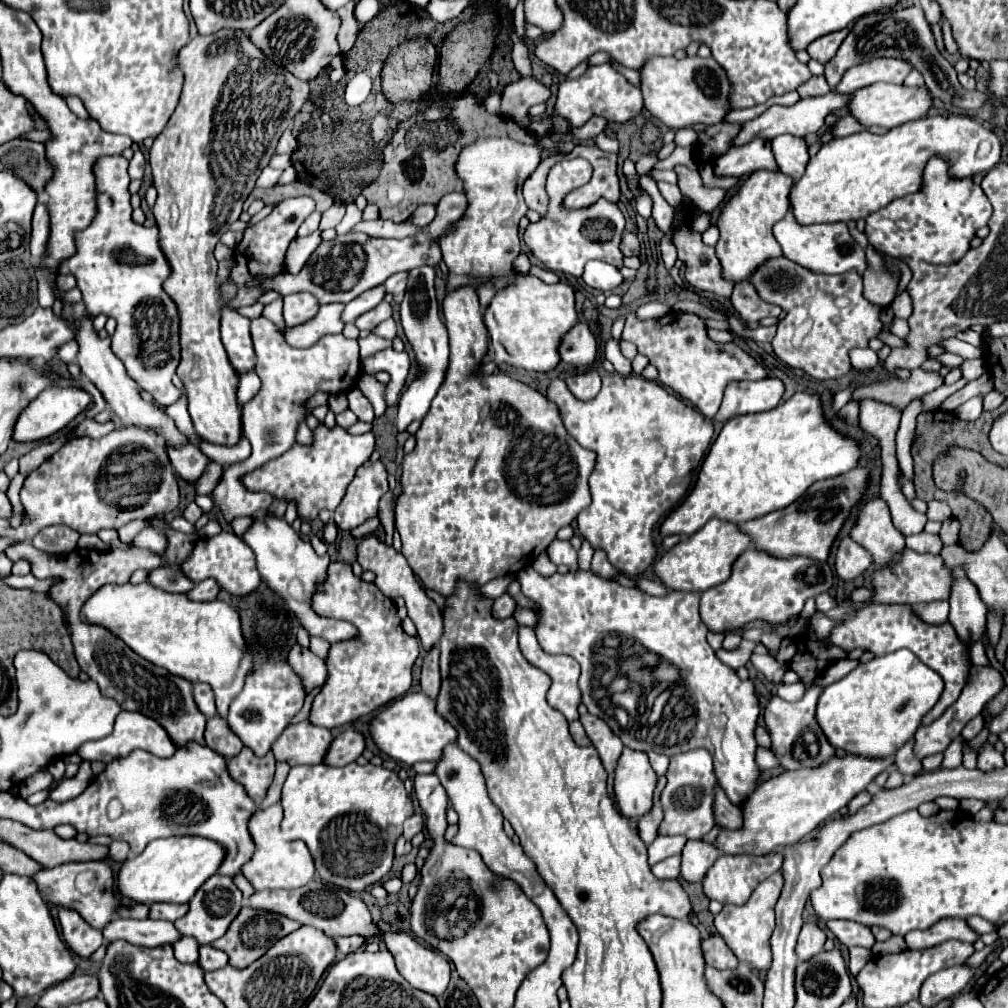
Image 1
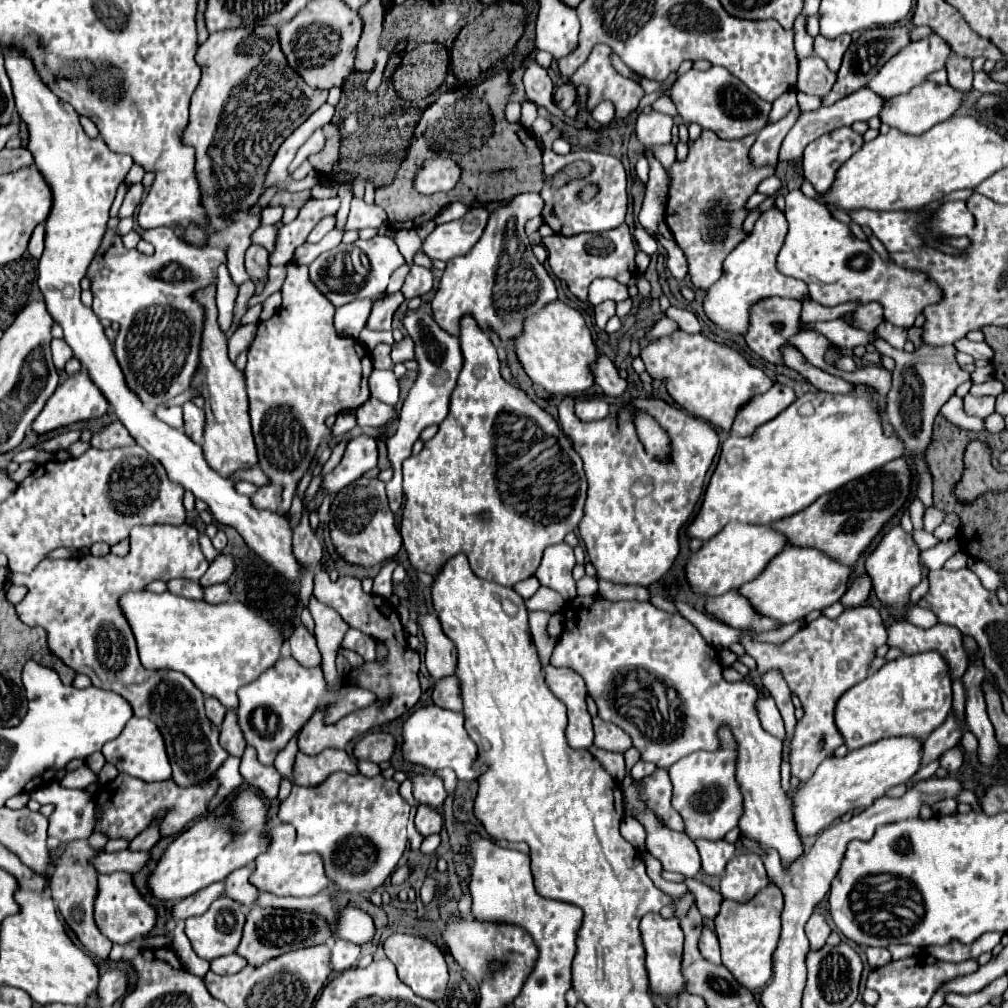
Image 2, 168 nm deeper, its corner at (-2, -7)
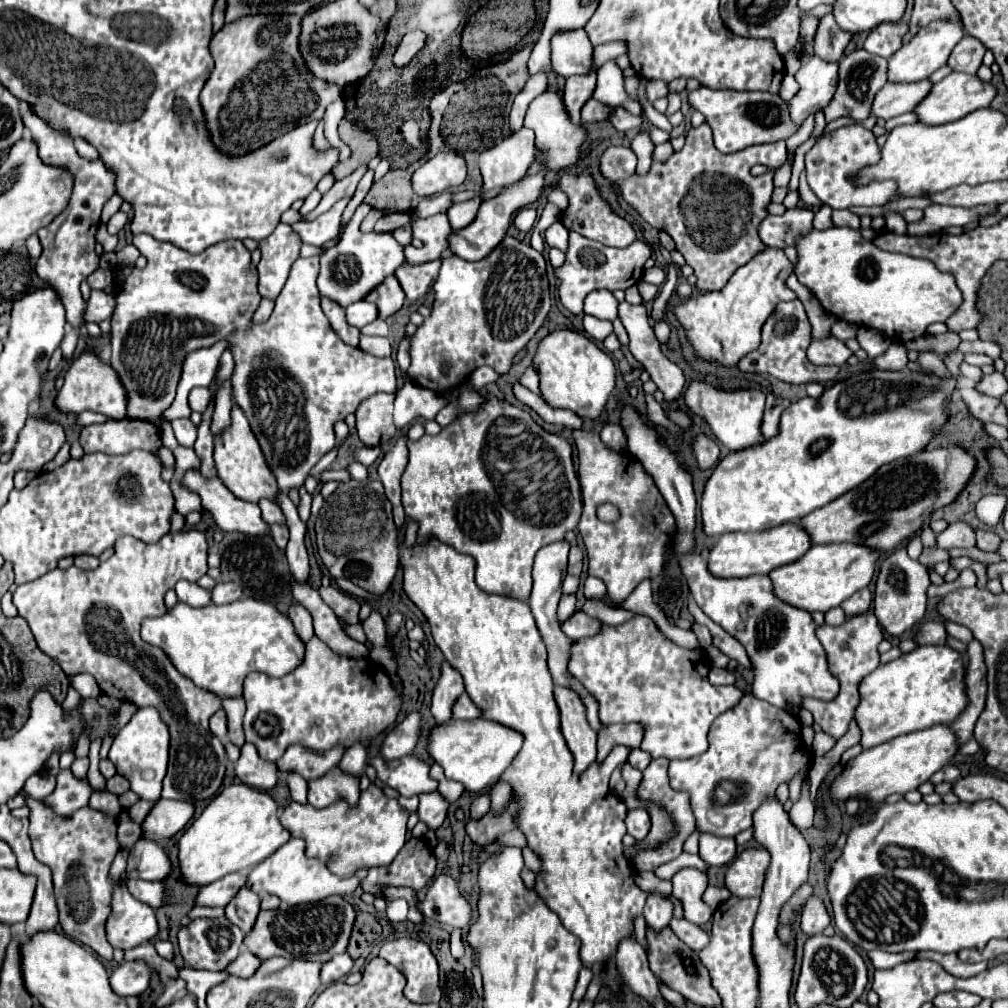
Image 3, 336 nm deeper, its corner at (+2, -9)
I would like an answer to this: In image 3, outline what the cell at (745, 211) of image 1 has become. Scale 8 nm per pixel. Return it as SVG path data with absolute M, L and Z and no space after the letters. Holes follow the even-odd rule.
M767 247L753 257L747 265L739 267L729 283L721 291L711 291L699 297L689 297L673 307L673 315L685 329L687 341L693 347L697 359L719 363L725 367L737 367L743 355L749 355L759 347L761 327L779 301L797 299L787 287L787 277L793 271L793 263L781 249Z

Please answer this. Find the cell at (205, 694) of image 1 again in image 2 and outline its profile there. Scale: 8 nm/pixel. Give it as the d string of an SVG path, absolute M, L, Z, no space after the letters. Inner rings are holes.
M205 697L205 713L207 713L209 721L219 727L223 717L225 717L225 713L227 713L227 709L215 697Z

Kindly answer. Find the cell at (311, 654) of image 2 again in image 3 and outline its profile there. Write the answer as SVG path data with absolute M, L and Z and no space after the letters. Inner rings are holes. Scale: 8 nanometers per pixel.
M293 603L289 607L289 619L293 621L293 625L295 625L295 629L303 641L309 641L313 637L313 619L303 605Z

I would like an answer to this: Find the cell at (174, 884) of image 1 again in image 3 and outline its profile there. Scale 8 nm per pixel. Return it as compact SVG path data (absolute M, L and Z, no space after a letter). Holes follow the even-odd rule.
M245 783L225 787L205 807L201 817L183 833L179 843L181 871L187 883L209 885L233 871L249 871L265 861L283 843L291 839L291 833L279 823L279 805L275 799L249 787Z

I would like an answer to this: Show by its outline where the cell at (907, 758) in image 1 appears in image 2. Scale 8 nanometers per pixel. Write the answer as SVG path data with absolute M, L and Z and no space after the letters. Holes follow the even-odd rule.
M949 715L939 729L935 729L927 739L923 739L923 765L935 761L943 751L955 747L959 737L961 737L959 723L955 721L953 715Z

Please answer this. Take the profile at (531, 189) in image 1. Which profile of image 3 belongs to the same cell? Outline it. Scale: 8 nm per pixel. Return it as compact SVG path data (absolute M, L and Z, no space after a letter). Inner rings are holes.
M561 173L561 175L551 175L549 177L551 183L559 183L559 189L563 189L569 197L569 209L561 215L561 221L567 229L581 233L587 239L599 241L607 247L617 247L617 249L625 249L629 247L637 237L633 227L621 219L619 215L615 215L611 211L611 207L599 197L599 191L595 189L595 181L585 173L585 175L569 175L569 173Z

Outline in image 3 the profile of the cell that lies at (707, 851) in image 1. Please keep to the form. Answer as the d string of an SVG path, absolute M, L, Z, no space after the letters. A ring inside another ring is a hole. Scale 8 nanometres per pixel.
M701 833L699 837L699 857L707 863L707 865L727 865L733 861L737 853L737 845L735 839L731 837L717 837L711 833Z

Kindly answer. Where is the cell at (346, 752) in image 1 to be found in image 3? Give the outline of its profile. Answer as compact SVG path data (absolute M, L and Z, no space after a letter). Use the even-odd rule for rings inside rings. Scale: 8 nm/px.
M409 713L387 735L387 739L381 747L381 755L385 759L399 759L403 755L409 755L417 747L419 737L421 737L421 715L419 713Z

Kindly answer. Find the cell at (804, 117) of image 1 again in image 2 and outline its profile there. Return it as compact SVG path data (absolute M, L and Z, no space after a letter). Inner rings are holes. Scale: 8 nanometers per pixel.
M859 89L847 97L843 97L841 101L837 101L835 105L831 107L819 107L815 111L803 111L801 117L797 117L795 125L791 127L791 133L787 133L787 137L783 139L783 145L781 145L781 161L795 161L803 155L803 149L815 141L815 137L821 137L833 129L839 129L843 125L851 125L855 121L867 121L871 117L877 117L879 111L883 107L883 99L879 95L875 95L873 91L869 89Z

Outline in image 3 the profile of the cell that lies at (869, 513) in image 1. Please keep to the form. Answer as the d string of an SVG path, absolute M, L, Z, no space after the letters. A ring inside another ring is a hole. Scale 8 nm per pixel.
M897 549L895 553L887 555L881 563L879 575L877 575L877 587L875 587L875 615L879 623L885 627L891 635L903 635L909 631L927 609L927 587L931 585L927 569L919 563L909 559L905 549Z

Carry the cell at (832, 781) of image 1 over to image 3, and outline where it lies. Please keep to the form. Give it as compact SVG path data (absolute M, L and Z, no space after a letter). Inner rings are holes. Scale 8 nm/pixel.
M935 725L923 731L907 733L903 737L895 737L879 747L865 749L861 755L851 759L837 777L837 781L829 787L829 797L835 803L845 801L849 797L867 797L869 803L881 803L893 793L905 795L917 789L921 783L929 781L933 773L949 765L957 751L959 743L951 725Z

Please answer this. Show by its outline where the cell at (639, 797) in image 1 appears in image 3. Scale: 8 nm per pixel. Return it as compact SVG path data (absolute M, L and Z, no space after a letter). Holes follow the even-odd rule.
M689 867L675 873L671 883L671 895L677 897L683 907L683 919L695 925L705 925L713 915L713 909L703 901L703 891L707 889L707 875L699 869Z

